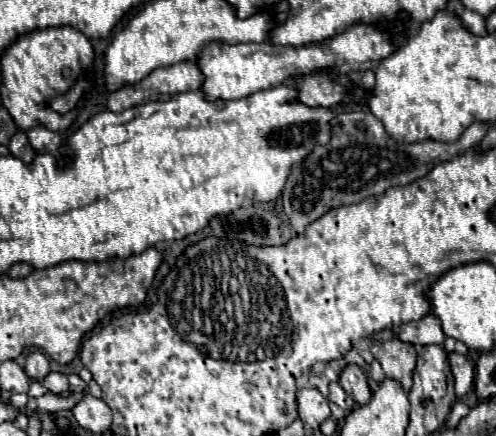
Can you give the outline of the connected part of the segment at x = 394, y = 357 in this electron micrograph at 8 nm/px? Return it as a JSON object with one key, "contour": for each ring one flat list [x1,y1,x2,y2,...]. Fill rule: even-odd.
{"contour":[[390,339,384,343,370,341,370,351,376,361,380,361,386,377,398,379,404,387,404,391,410,391,412,387,412,371,416,365,416,351,412,345,402,343,398,339]]}

